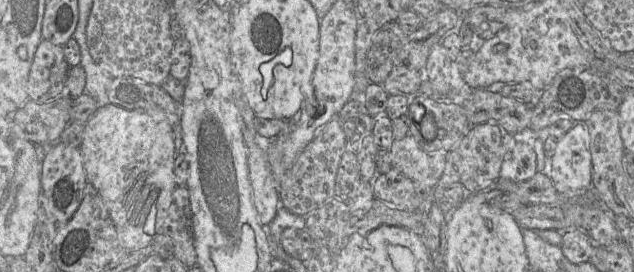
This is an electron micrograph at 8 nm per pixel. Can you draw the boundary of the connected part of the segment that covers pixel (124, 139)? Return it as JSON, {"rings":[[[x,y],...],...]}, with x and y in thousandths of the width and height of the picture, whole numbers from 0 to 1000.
{"rings":[[[175,379],[156,390],[134,452],[125,548],[139,669],[162,732],[181,827],[189,901],[200,930],[235,904],[243,868],[254,857],[279,684],[273,640],[274,485],[257,412],[197,401]]]}

